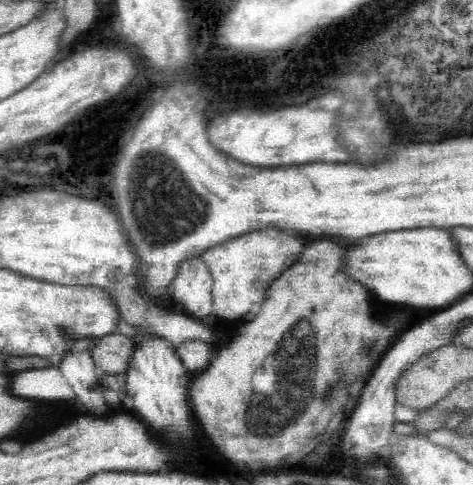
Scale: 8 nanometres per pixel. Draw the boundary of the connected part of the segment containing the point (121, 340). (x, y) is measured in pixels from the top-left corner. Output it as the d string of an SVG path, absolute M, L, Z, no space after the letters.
M121 333L106 335L94 343L92 359L100 374L126 377L136 349L132 338Z

